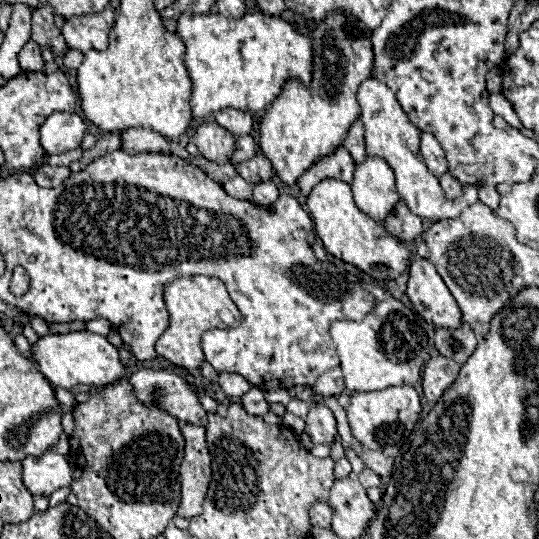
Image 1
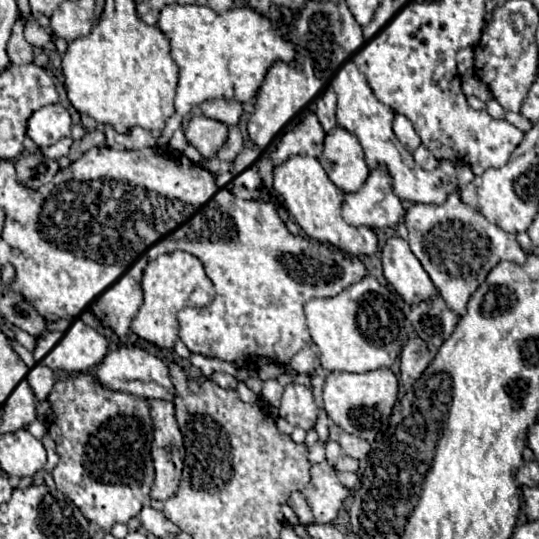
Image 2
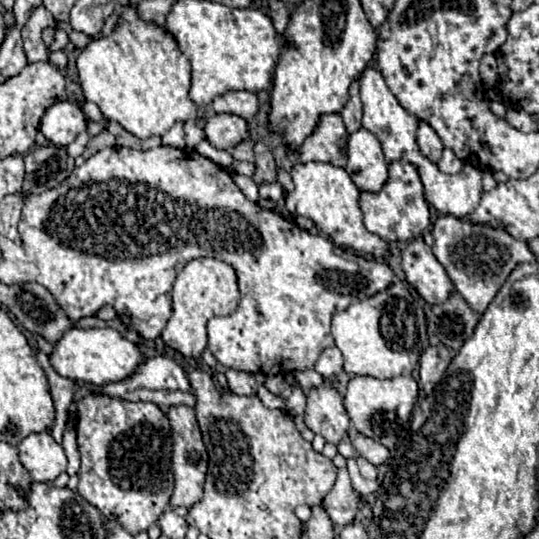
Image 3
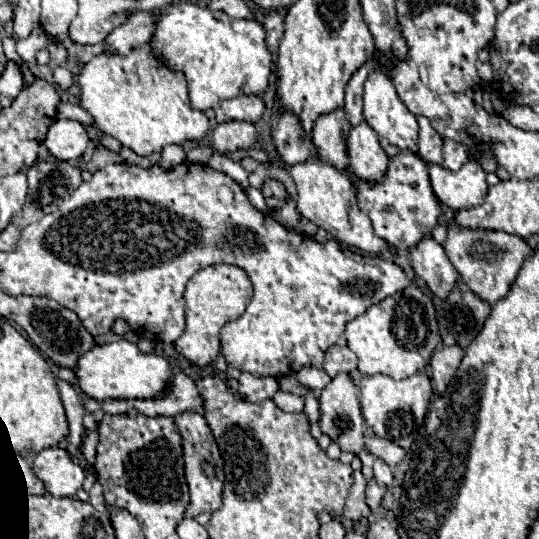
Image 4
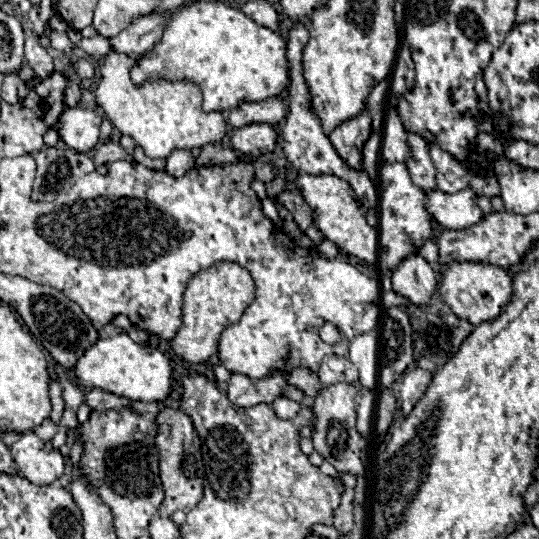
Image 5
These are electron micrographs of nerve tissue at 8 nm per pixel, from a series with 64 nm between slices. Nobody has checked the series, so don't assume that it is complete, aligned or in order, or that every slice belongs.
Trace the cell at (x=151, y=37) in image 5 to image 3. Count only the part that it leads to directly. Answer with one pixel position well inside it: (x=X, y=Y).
(x=155, y=10)

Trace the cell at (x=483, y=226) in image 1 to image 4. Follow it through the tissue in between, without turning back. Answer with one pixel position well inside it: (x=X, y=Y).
(x=487, y=260)

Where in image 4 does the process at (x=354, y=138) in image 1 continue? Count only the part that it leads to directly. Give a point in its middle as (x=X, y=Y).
(x=353, y=95)

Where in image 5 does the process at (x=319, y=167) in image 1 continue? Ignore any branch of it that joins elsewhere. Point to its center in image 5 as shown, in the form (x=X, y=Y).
(x=351, y=137)

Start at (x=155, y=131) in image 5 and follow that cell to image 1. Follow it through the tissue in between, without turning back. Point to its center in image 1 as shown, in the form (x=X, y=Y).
(x=140, y=81)

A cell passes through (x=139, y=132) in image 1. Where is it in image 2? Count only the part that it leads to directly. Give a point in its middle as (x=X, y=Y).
(x=138, y=139)

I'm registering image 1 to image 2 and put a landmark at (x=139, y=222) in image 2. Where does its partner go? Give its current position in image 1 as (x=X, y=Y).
(x=151, y=229)

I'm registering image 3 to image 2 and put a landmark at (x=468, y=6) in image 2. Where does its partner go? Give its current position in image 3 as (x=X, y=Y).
(x=493, y=14)

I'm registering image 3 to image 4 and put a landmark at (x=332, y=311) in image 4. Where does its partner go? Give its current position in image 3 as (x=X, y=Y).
(x=321, y=308)

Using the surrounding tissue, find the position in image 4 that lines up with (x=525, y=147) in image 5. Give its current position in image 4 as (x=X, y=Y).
(x=526, y=118)

